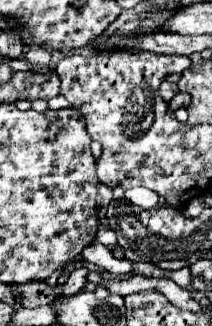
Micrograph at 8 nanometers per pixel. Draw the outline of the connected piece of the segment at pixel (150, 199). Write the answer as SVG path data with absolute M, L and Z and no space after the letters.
M130 188L130 190L126 190L124 198L142 208L154 208L158 204L158 194L148 188Z

